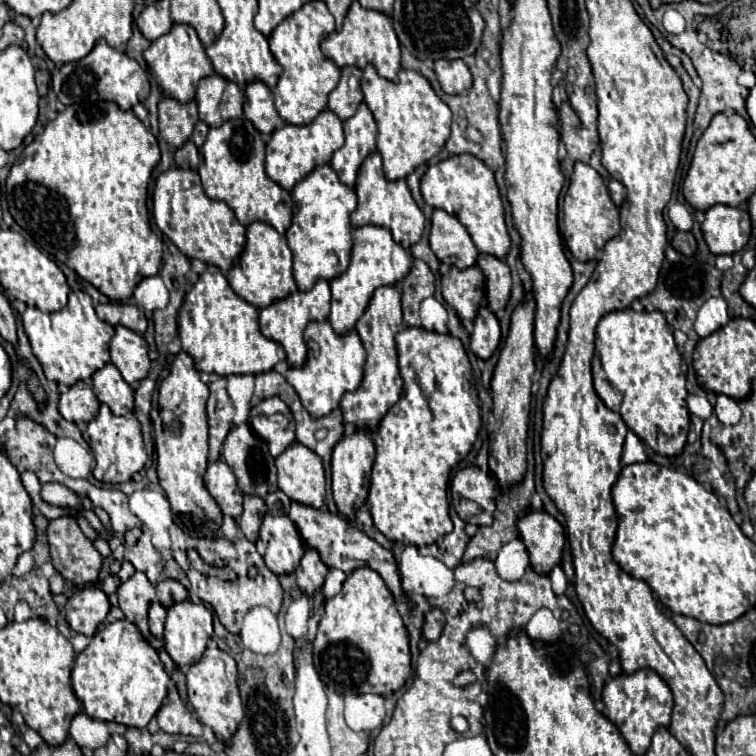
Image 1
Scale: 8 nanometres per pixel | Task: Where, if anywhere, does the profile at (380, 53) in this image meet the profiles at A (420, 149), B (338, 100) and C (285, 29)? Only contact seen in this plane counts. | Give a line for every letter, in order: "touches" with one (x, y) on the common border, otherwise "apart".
A: touches (380, 75)
B: touches (351, 66)
C: touches (325, 56)

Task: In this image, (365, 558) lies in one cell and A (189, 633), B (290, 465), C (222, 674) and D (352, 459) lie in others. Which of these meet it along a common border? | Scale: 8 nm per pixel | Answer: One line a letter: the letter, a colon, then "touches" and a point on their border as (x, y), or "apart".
A: apart
B: touches (307, 506)
C: apart
D: touches (345, 518)

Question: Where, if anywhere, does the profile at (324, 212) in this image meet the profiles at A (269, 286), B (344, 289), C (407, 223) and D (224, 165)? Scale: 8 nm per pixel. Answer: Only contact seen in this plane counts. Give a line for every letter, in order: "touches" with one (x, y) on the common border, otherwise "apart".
A: touches (291, 262)
B: touches (350, 257)
C: touches (355, 208)
D: touches (292, 213)

